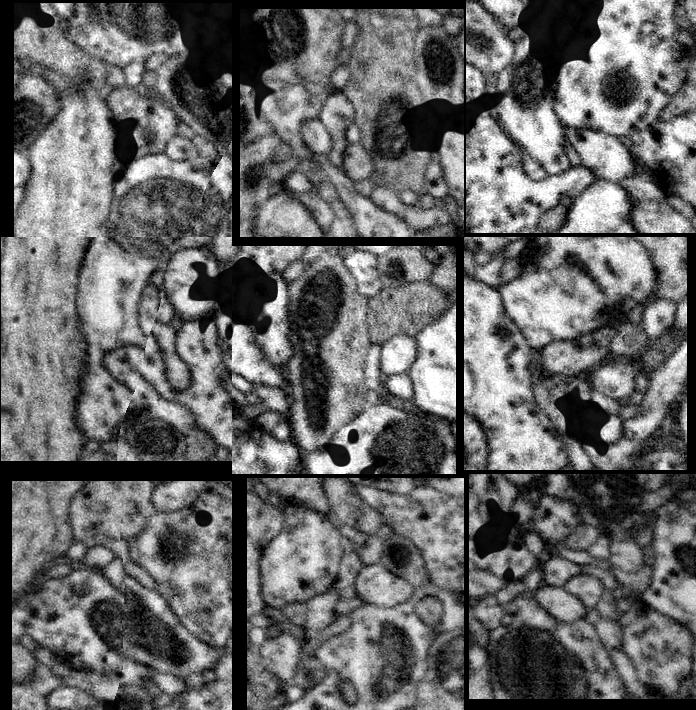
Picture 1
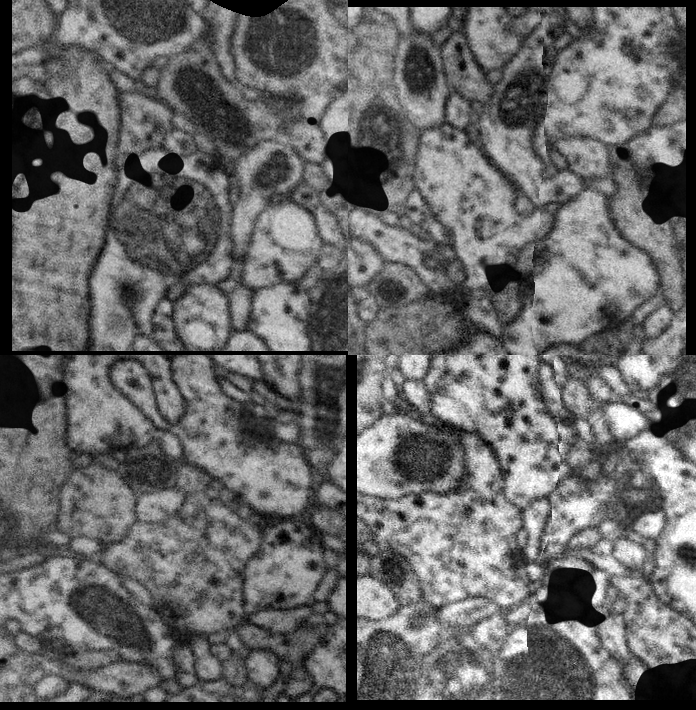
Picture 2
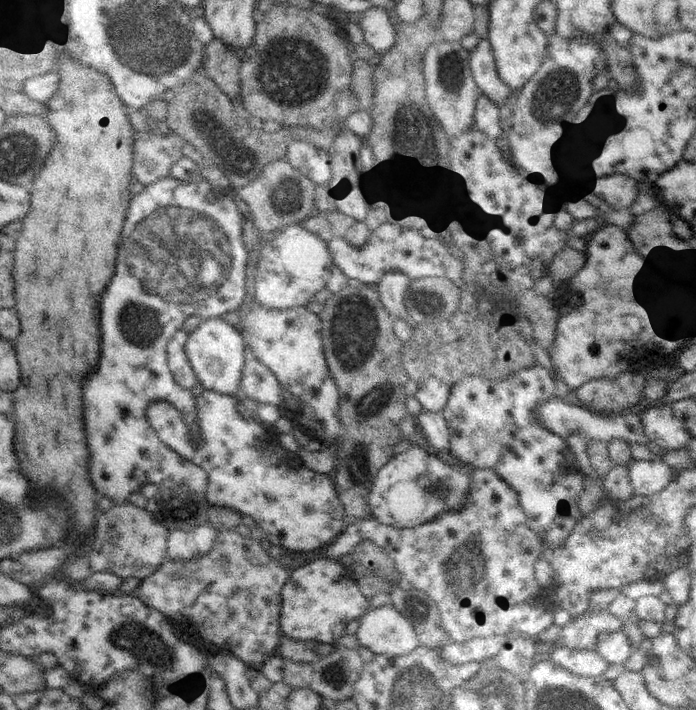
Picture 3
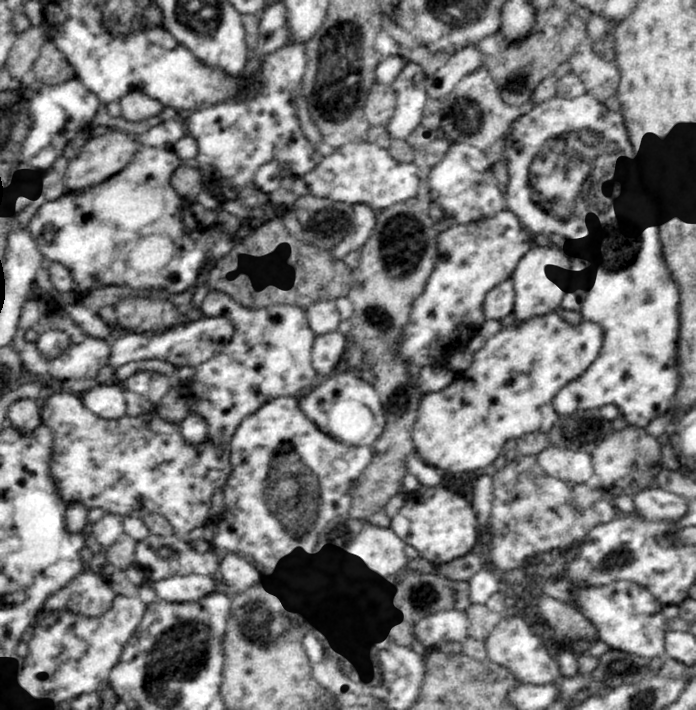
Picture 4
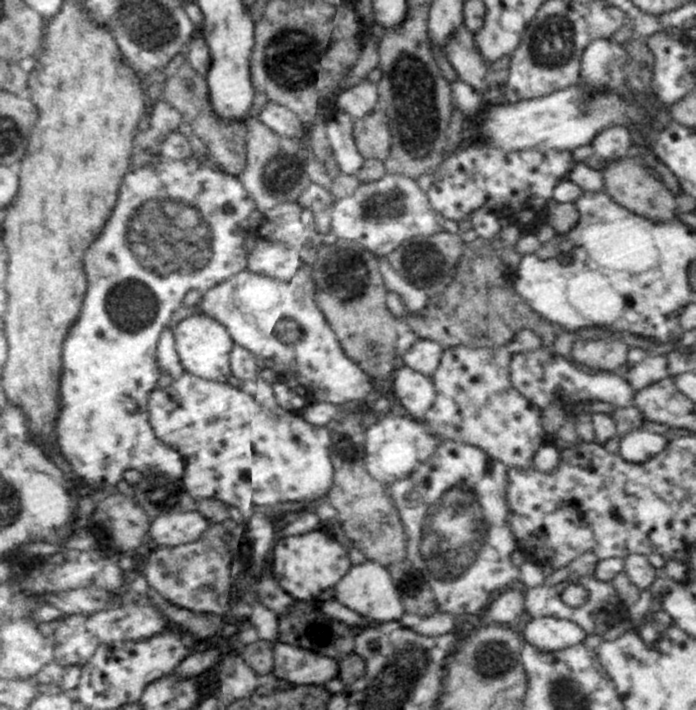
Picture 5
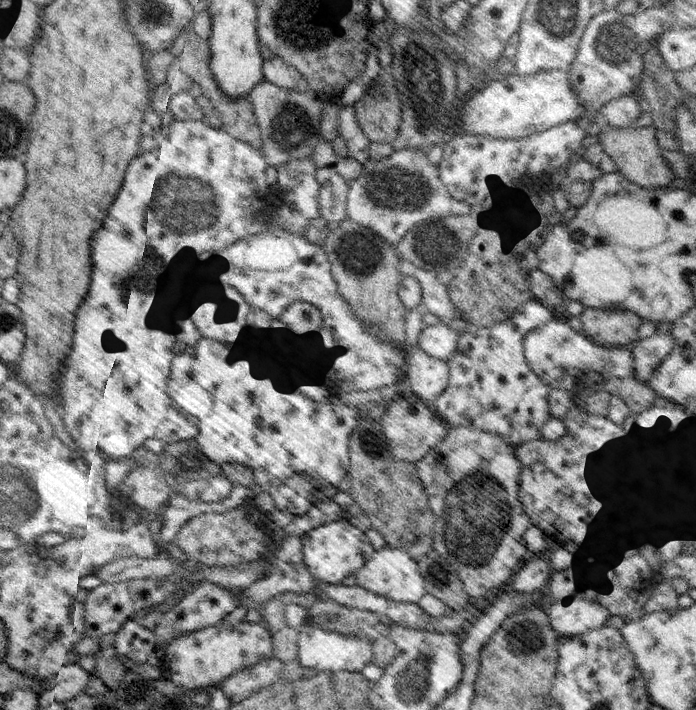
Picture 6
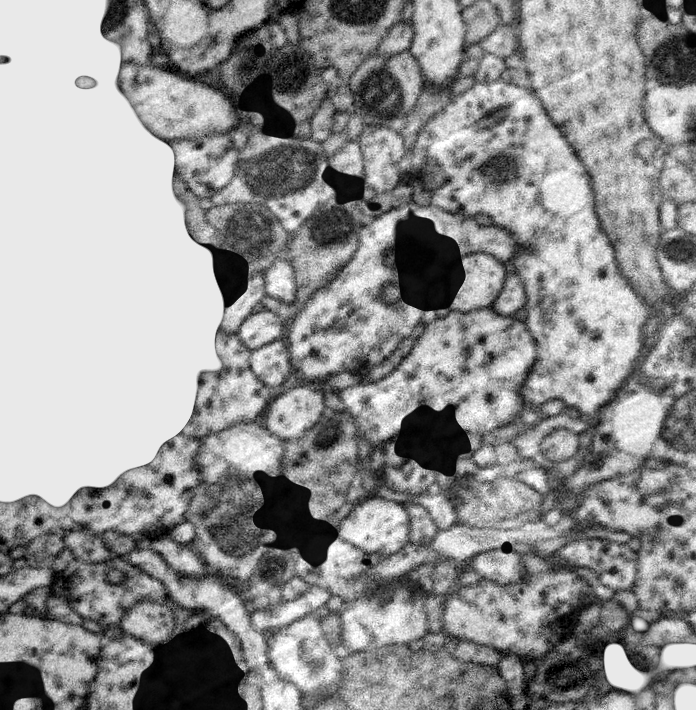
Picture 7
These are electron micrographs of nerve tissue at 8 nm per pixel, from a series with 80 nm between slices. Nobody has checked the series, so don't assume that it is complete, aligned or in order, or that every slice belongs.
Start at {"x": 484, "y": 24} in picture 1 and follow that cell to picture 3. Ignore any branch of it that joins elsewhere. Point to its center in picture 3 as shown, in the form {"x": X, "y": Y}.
{"x": 483, "y": 62}

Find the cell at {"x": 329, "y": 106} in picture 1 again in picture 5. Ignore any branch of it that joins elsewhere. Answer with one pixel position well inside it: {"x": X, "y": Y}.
{"x": 340, "y": 133}

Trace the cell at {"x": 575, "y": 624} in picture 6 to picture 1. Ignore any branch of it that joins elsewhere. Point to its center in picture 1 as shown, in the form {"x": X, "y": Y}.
{"x": 559, "y": 602}

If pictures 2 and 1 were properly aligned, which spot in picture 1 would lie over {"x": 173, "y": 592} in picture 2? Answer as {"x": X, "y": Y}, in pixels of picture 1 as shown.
{"x": 191, "y": 585}

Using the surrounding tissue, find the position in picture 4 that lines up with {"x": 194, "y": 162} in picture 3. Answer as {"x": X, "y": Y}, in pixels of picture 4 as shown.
{"x": 561, "y": 82}

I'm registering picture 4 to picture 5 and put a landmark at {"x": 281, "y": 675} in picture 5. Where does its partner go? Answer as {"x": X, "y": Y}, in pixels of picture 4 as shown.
{"x": 461, "y": 639}

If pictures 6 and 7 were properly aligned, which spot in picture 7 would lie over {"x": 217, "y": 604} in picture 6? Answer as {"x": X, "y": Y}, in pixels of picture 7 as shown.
{"x": 503, "y": 569}

